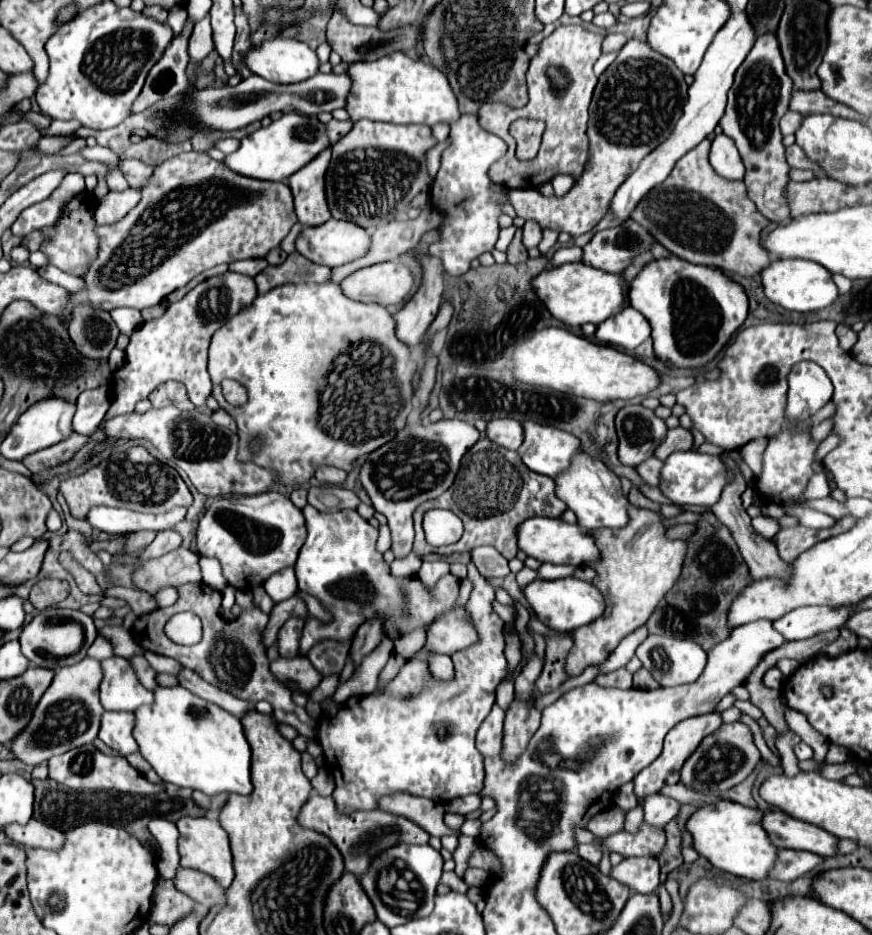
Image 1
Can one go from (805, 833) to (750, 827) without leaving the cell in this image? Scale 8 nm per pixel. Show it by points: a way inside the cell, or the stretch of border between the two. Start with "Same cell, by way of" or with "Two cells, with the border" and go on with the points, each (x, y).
Two cells, with the border (762, 813), (762, 826), (764, 827), (764, 830), (767, 830), (768, 836), (771, 838), (771, 843), (777, 849)

